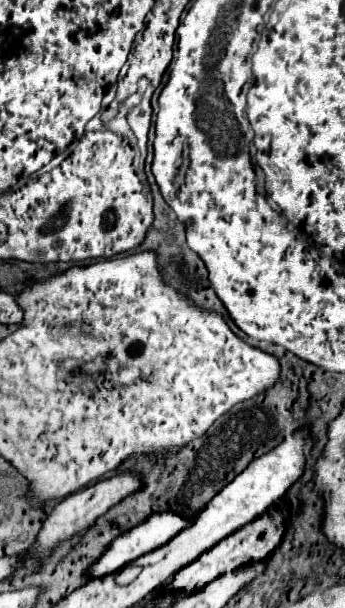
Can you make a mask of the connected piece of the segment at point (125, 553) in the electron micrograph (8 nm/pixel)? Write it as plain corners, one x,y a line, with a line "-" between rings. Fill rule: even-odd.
156,514
150,516
146,522
136,526
132,532
122,534
92,566
90,576
106,576
116,570
122,570
126,564
134,562
136,558
164,546
170,538
174,538
176,532
188,528
192,524
192,518
180,516
180,514

